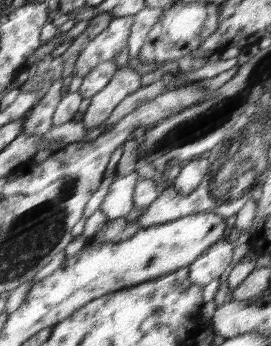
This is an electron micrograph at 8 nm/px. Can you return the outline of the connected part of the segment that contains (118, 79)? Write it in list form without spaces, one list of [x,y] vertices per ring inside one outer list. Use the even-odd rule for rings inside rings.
[[[129,65],[119,67],[119,72],[115,74],[115,78],[103,92],[100,92],[92,99],[92,104],[86,112],[84,121],[87,130],[97,130],[102,125],[109,122],[117,107],[133,93],[140,91],[143,86],[143,81],[147,78],[141,73],[131,69]]]

